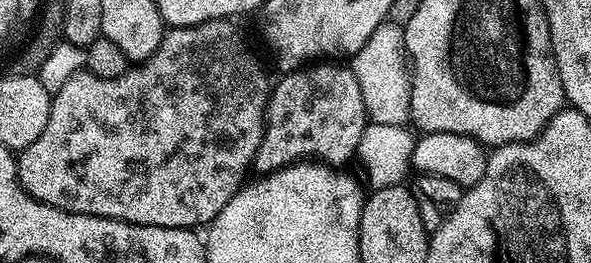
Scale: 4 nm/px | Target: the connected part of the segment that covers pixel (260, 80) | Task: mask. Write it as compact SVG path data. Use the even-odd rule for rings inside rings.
M214 19L198 23L192 27L171 27L163 40L148 59L132 66L124 75L116 79L102 79L86 69L78 70L61 86L59 92L51 96L51 112L41 137L22 148L17 155L19 184L31 192L39 203L47 203L62 211L72 211L78 215L104 215L107 219L120 219L137 225L157 225L158 227L198 228L198 223L210 225L225 209L234 195L244 186L243 174L252 170L255 154L263 140L263 125L267 113L269 82L267 75L259 68L259 63L247 52L239 31L231 19Z

